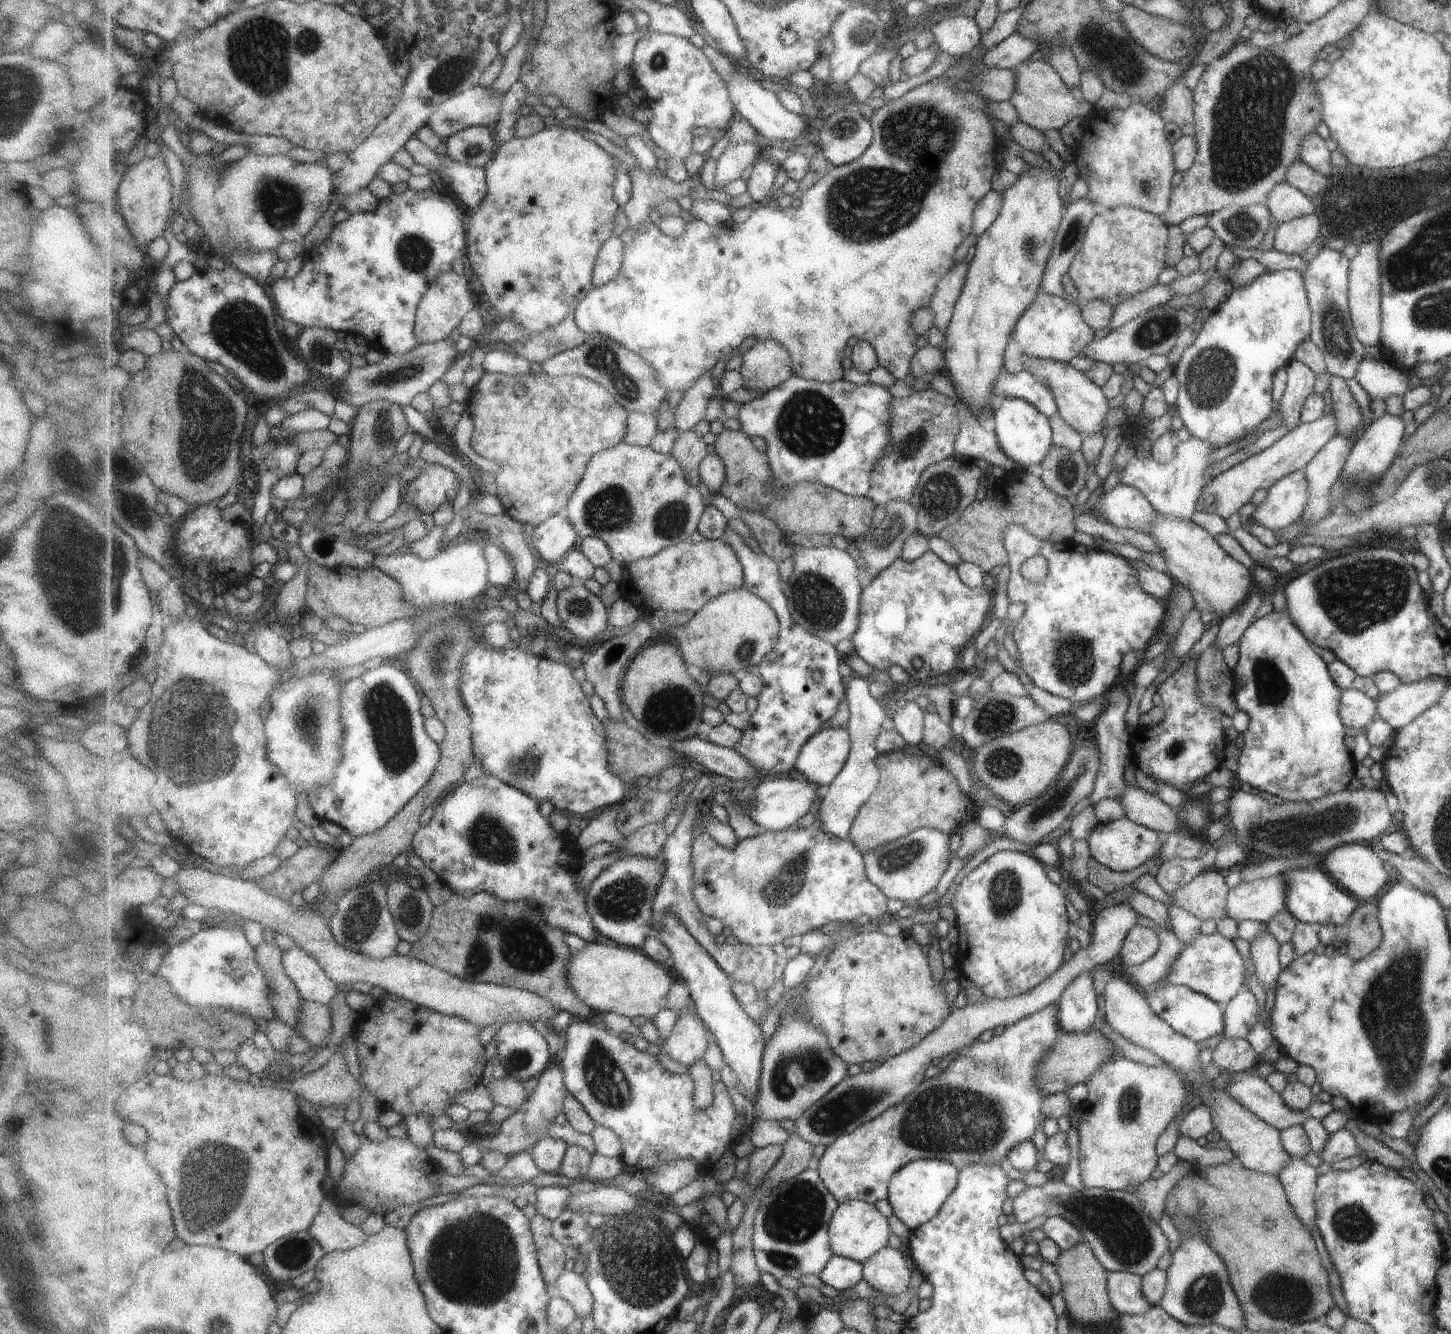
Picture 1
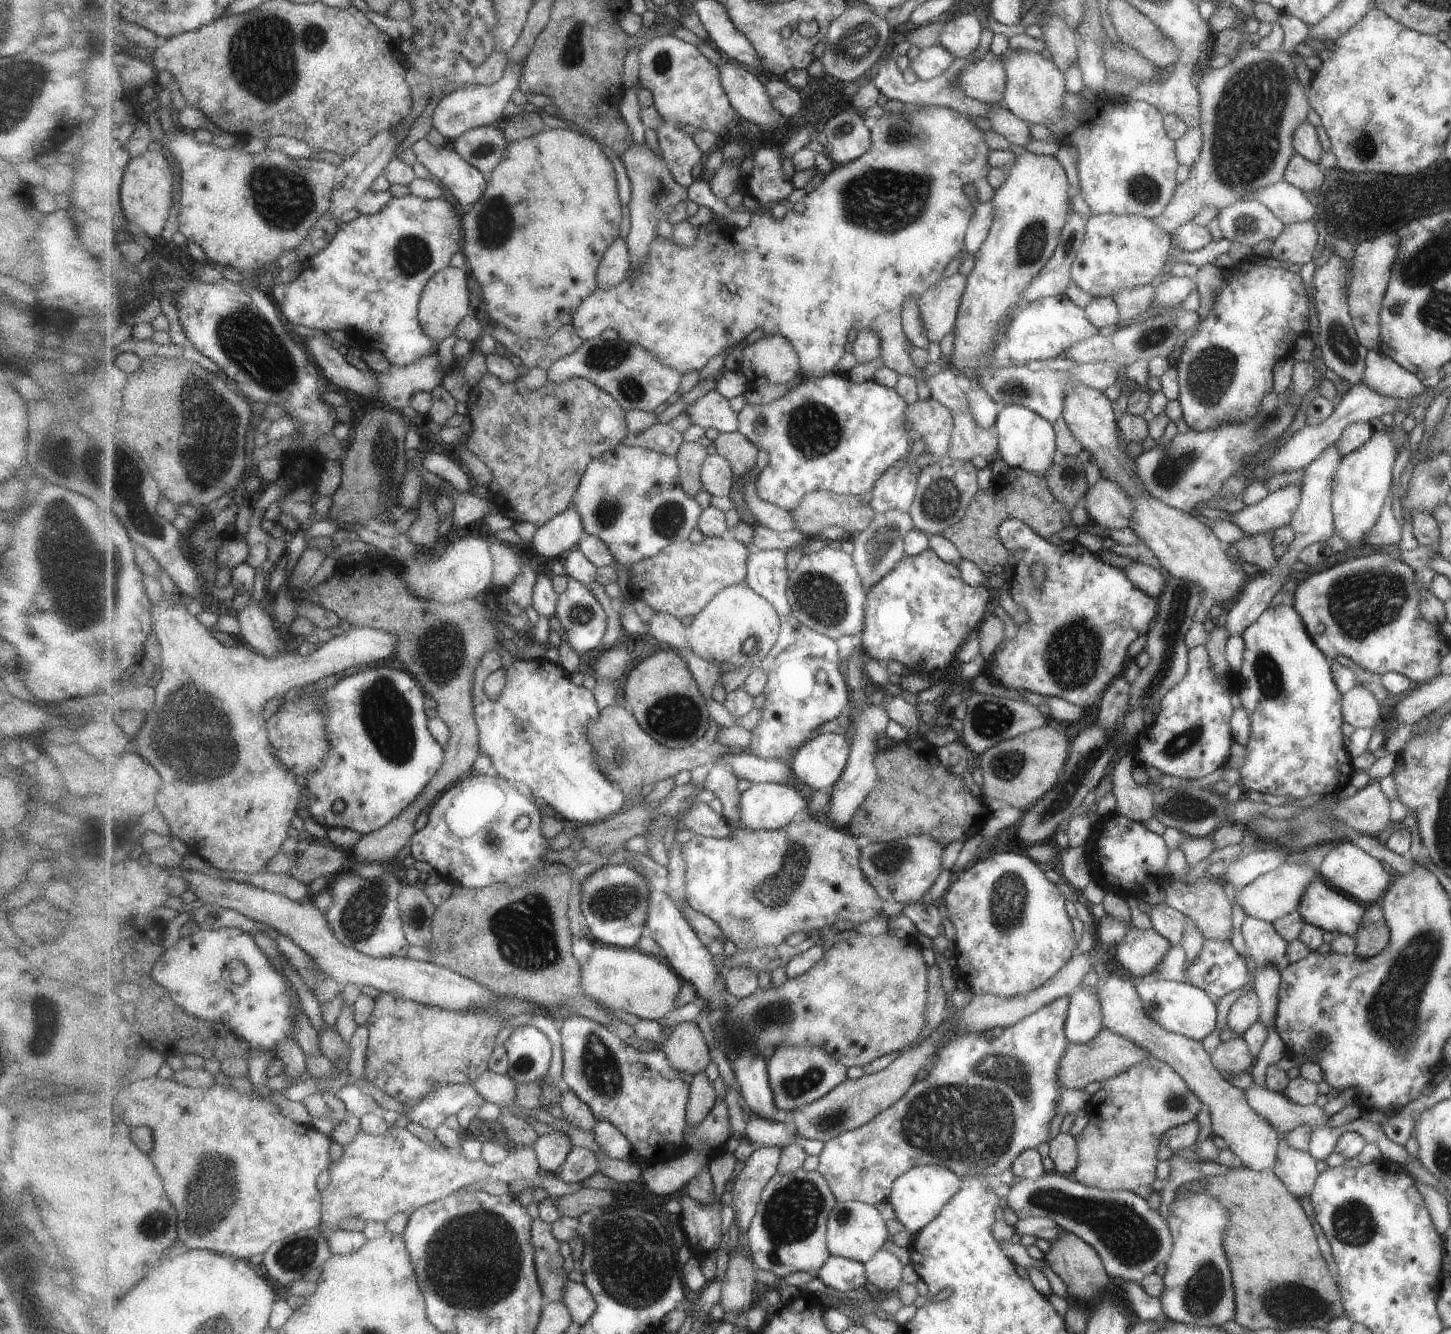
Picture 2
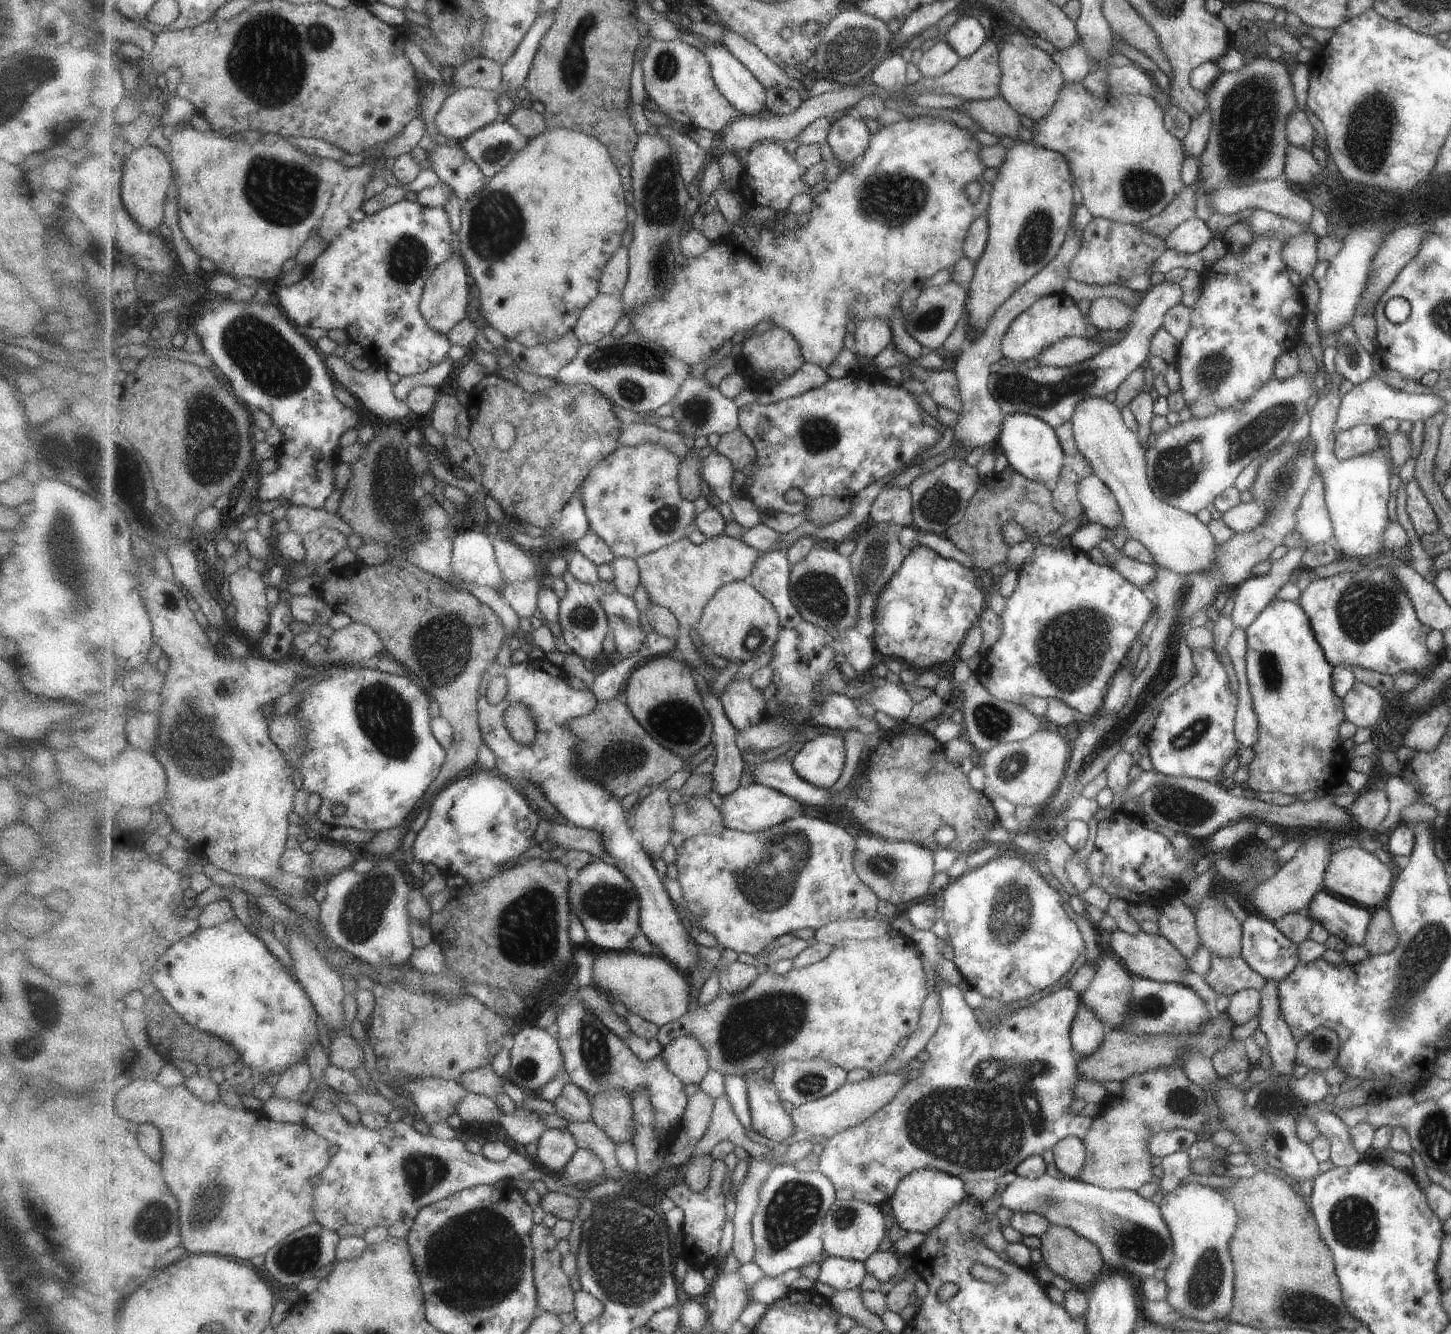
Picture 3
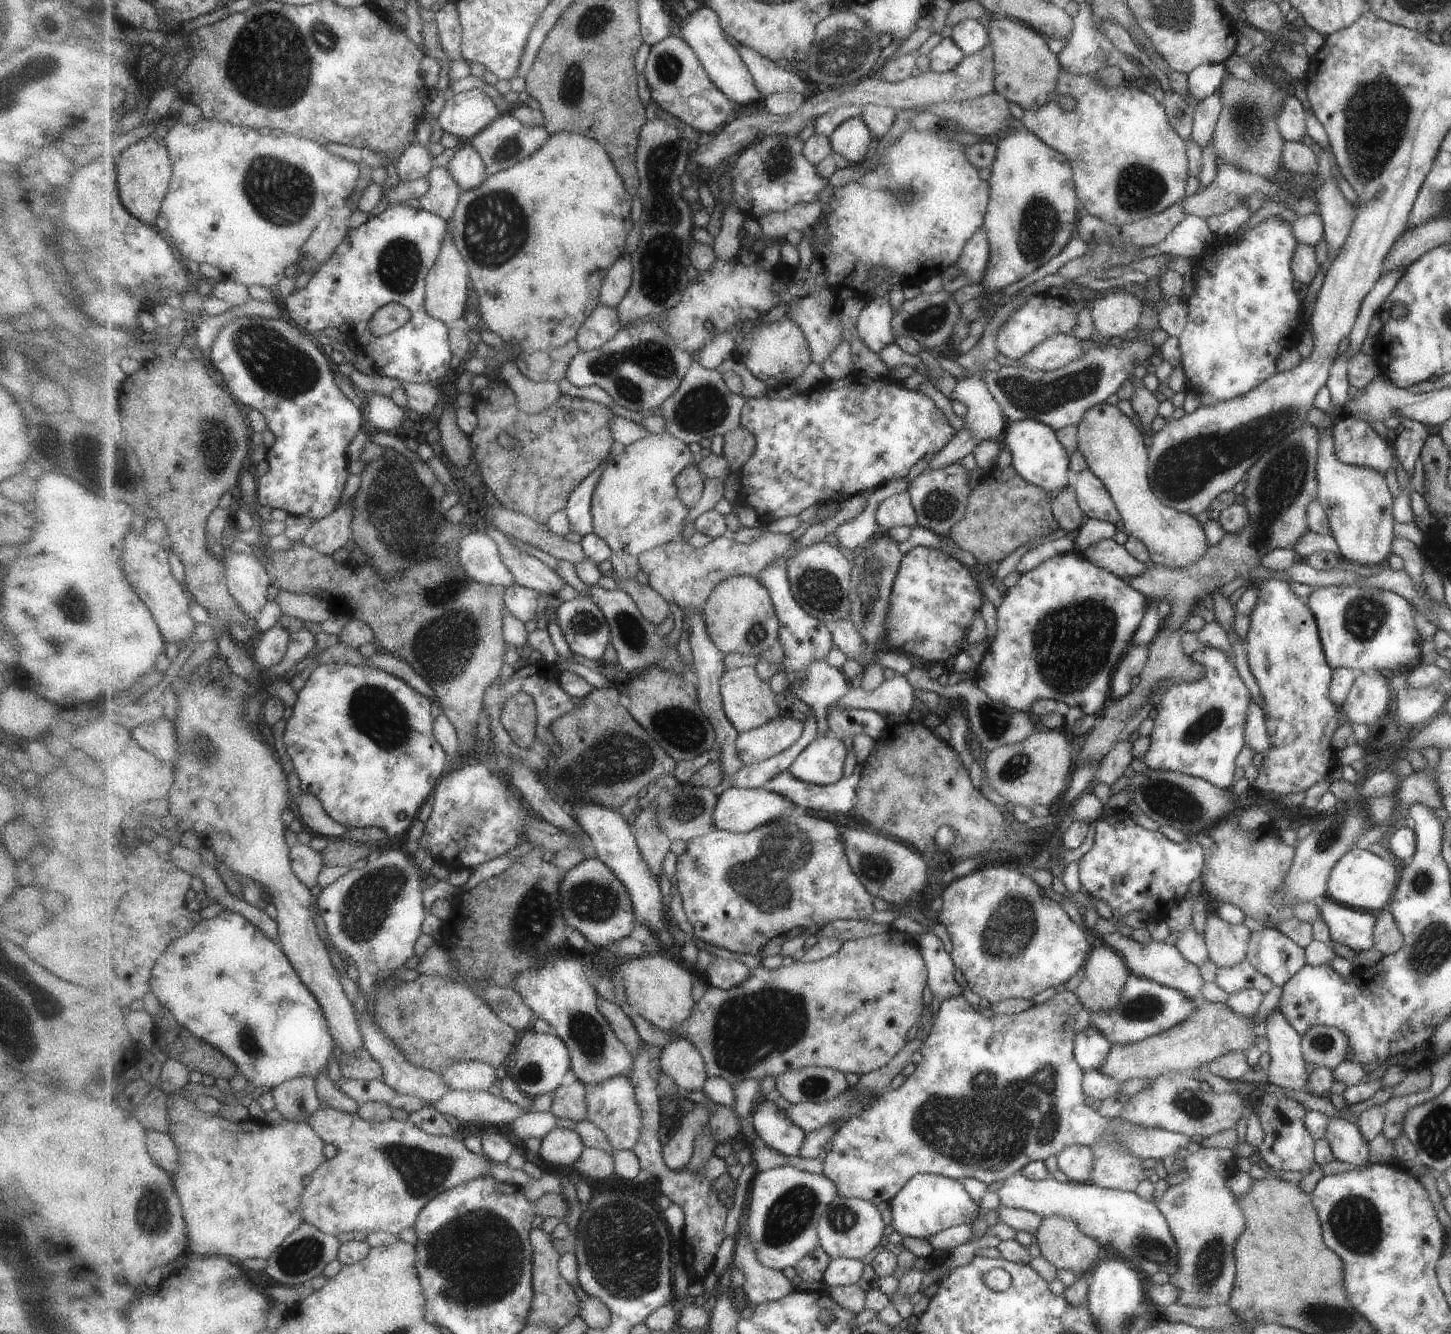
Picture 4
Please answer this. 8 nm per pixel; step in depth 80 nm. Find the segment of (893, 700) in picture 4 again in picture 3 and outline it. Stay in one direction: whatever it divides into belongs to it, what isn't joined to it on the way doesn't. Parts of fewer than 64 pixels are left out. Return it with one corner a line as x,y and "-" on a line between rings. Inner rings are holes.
901,682
897,684
889,683
885,686
873,688
871,692
859,696
858,700
868,702
875,708
876,712
883,712
893,716
895,720
903,720
904,722
911,714
911,708
915,704
913,698
909,696
907,690
903,688

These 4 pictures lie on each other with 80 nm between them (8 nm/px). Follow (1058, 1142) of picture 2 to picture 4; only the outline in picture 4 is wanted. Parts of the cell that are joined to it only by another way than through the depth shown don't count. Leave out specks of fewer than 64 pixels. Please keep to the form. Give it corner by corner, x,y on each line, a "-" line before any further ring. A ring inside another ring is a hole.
1071,1143
1064,1146
1055,1156
1056,1168
1065,1174
1071,1183
1087,1183
1092,1167
1092,1154
1085,1145

